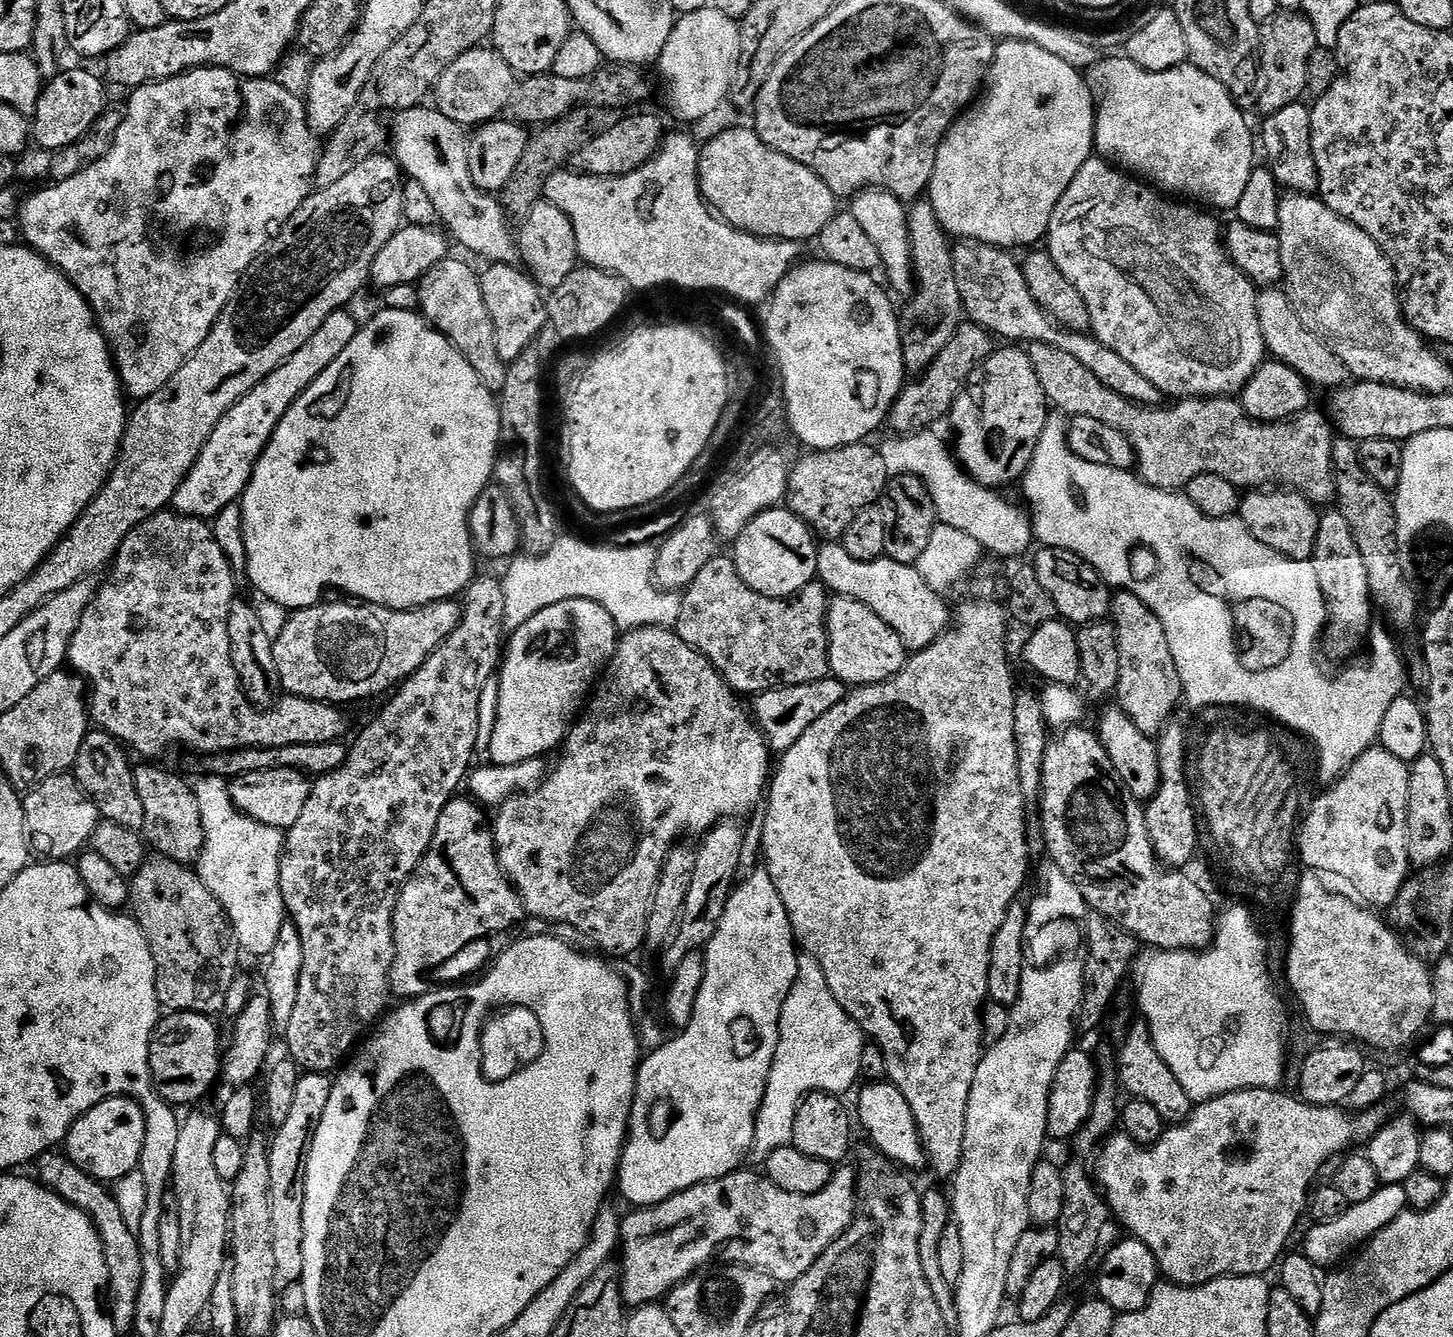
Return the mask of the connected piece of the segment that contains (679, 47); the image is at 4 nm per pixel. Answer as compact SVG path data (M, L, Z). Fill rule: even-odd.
M711 6L702 10L683 13L677 19L674 30L666 42L658 61L660 80L664 83L664 104L676 120L684 124L696 124L712 116L729 99L732 90L732 75L740 55L740 24Z

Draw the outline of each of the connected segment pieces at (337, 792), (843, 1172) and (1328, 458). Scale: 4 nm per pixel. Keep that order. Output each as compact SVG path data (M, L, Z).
M477 575L462 593L462 611L454 634L450 634L450 638L446 638L446 642L442 642L442 646L438 646L438 650L434 650L434 654L426 658L423 666L395 689L391 697L393 700L373 718L366 728L361 730L360 737L350 744L346 762L342 762L342 766L319 777L313 783L310 798L306 798L306 806L298 822L294 822L294 826L287 829L284 838L284 853L280 855L280 889L284 911L290 917L290 922L298 926L298 934L302 938L302 978L298 978L298 1002L294 1005L294 1014L290 1017L290 1026L286 1030L287 1055L295 1060L301 1069L325 1074L335 1073L349 1059L350 1053L361 1043L365 1033L389 1011L388 1000L393 999L390 986L390 970L394 966L392 915L405 882L411 878L416 867L422 862L434 838L434 830L438 826L438 818L442 810L459 793L456 791L462 788L473 767L472 755L476 752L476 744L481 743L478 734L478 702L482 702L482 686L486 686L486 682L497 675L502 663L502 653L506 647L505 622L506 598L502 595L500 580L497 577Z
M840 1166L835 1169L832 1181L818 1194L790 1194L786 1190L774 1186L774 1182L770 1182L767 1175L761 1174L759 1171L756 1173L748 1172L749 1170L741 1170L732 1172L729 1176L723 1176L717 1180L707 1180L698 1186L690 1186L685 1192L675 1192L668 1200L658 1202L649 1208L636 1208L632 1210L632 1213L628 1217L625 1215L620 1222L620 1244L622 1245L622 1252L624 1248L621 1284L623 1286L625 1305L629 1309L633 1309L640 1308L643 1304L654 1304L663 1301L672 1289L705 1267L709 1263L708 1259L719 1248L725 1248L728 1251L728 1258L726 1258L728 1264L745 1264L748 1268L761 1268L764 1272L768 1272L772 1276L772 1279L781 1285L791 1286L798 1278L802 1278L802 1274L806 1274L806 1270L810 1270L810 1266L814 1266L814 1262L818 1262L821 1254L850 1227L852 1220L856 1216L856 1209L858 1207L858 1172L855 1167L844 1167L848 1166Z
M1030 344L1026 348L1030 362L1038 374L1038 382L1042 382L1042 390L1046 394L1049 405L1053 409L1061 408L1068 418L1085 416L1098 418L1106 422L1122 434L1128 436L1132 449L1136 451L1135 471L1141 480L1150 486L1161 488L1167 492L1184 490L1192 479L1199 475L1216 474L1226 478L1239 490L1264 490L1269 486L1279 486L1284 490L1300 492L1310 503L1317 506L1331 505L1336 499L1336 483L1334 482L1334 458L1332 457L1332 441L1334 428L1329 417L1315 410L1299 412L1288 420L1279 420L1273 424L1263 424L1260 420L1251 420L1239 399L1227 396L1205 396L1203 398L1180 398L1173 408L1165 406L1145 406L1130 404L1122 394L1114 394L1110 386L1102 386L1082 362L1070 358L1070 354L1062 354L1046 344Z

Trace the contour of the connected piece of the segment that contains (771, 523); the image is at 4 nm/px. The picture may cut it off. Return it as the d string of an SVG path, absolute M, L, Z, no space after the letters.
M777 506L758 514L746 530L731 545L730 555L738 574L750 590L766 598L788 599L802 586L817 579L816 553L818 540L811 528L798 519L787 507Z

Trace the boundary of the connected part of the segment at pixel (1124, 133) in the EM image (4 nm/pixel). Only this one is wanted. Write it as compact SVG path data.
M1123 55L1103 60L1090 69L1090 87L1096 106L1095 151L1113 165L1173 197L1187 198L1212 210L1235 210L1246 191L1246 182L1250 182L1258 148L1254 143L1254 132L1252 136L1248 129L1247 118L1240 113L1241 105L1233 100L1222 82L1210 78L1210 74L1191 63L1165 72L1147 72Z

